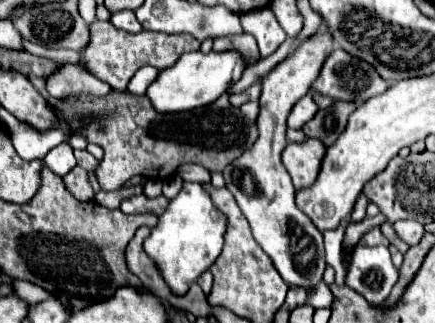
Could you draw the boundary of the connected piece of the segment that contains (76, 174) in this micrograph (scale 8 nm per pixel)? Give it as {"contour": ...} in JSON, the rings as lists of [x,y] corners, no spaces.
{"contour":[[[74,167],[68,175],[62,177],[66,189],[78,199],[78,201],[92,201],[94,199],[94,191],[88,183],[88,175],[82,167]]]}

